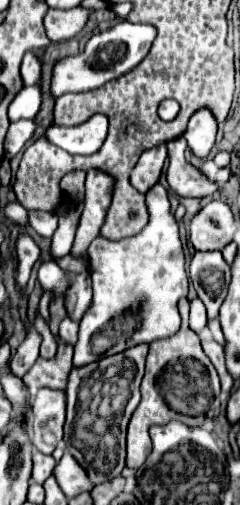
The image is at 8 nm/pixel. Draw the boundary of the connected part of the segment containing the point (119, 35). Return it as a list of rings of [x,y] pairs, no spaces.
[[[114,24],[112,28],[94,34],[88,42],[84,52],[78,52],[76,56],[66,56],[62,60],[58,60],[52,68],[52,84],[50,84],[50,94],[56,100],[62,94],[68,92],[88,92],[88,90],[96,90],[102,84],[122,76],[124,72],[130,72],[130,68],[134,68],[136,64],[140,64],[140,60],[148,54],[152,40],[154,40],[156,32],[152,30],[152,26],[148,24]]]

